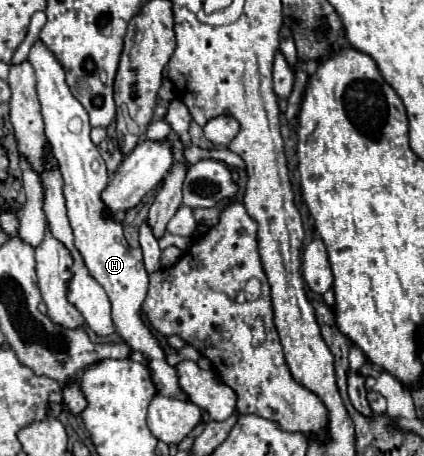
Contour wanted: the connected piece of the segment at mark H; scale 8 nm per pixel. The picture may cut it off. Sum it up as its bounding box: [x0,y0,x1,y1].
[28,39,190,401]

